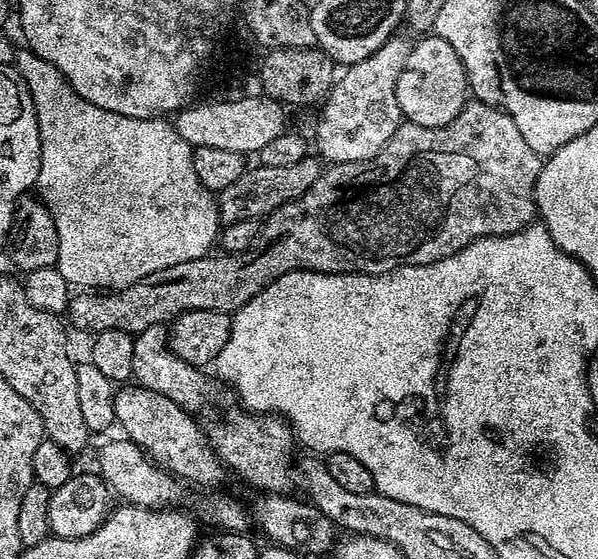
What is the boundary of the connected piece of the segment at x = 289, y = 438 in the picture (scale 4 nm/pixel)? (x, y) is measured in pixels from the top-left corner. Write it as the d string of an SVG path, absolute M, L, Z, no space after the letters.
M246 409L231 411L220 423L209 427L211 447L228 472L236 471L251 487L263 493L283 493L293 483L291 454L297 448L297 436L286 419L274 413L252 413Z

